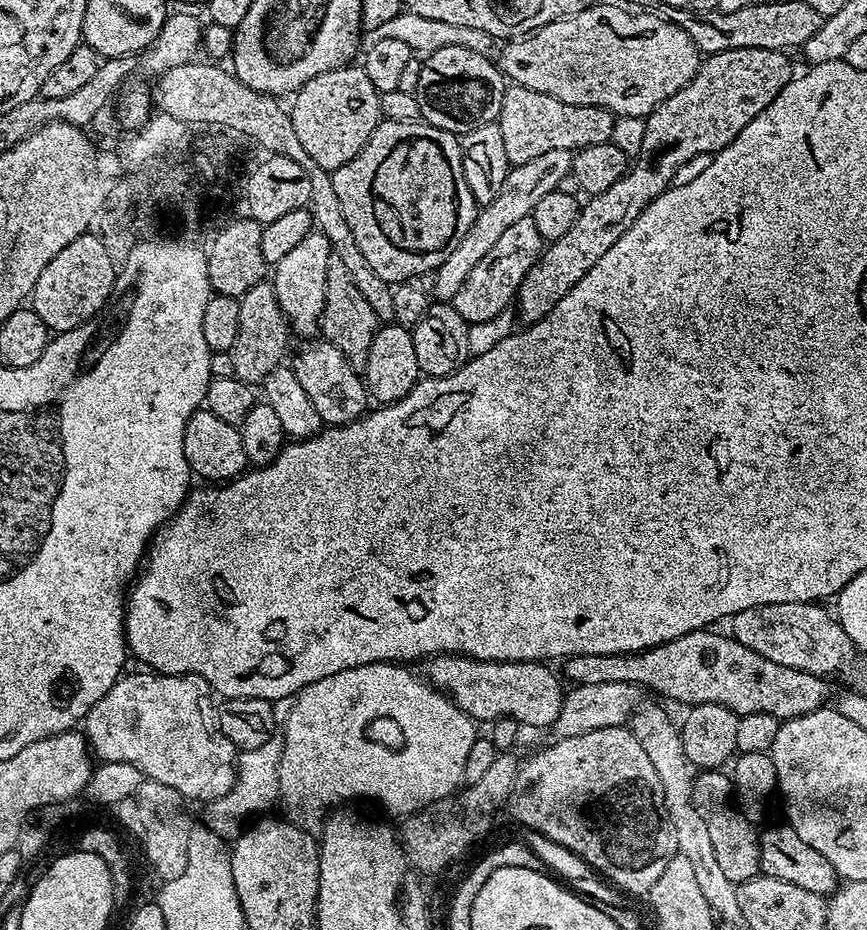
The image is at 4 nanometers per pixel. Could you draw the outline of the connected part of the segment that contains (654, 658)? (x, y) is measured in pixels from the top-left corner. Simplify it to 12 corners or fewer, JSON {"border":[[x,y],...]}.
{"border":[[709,629],[641,653],[567,657],[573,685],[626,682],[781,722],[823,677]]}

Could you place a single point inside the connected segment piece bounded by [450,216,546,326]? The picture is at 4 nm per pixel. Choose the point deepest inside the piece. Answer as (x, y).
(489, 290)

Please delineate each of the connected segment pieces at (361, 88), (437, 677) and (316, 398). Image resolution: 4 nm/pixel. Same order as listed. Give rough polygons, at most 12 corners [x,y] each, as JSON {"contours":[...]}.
{"contours":[[[363,67],[326,70],[291,97],[294,134],[335,170],[380,123]],[[437,654],[423,675],[477,722],[551,729],[565,685],[534,660]],[[327,342],[302,349],[292,373],[325,425],[370,408],[361,373]]]}

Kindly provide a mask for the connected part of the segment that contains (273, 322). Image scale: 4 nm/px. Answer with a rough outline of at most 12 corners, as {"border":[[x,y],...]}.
{"border":[[271,283],[239,301],[234,376],[260,386],[290,329]]}

